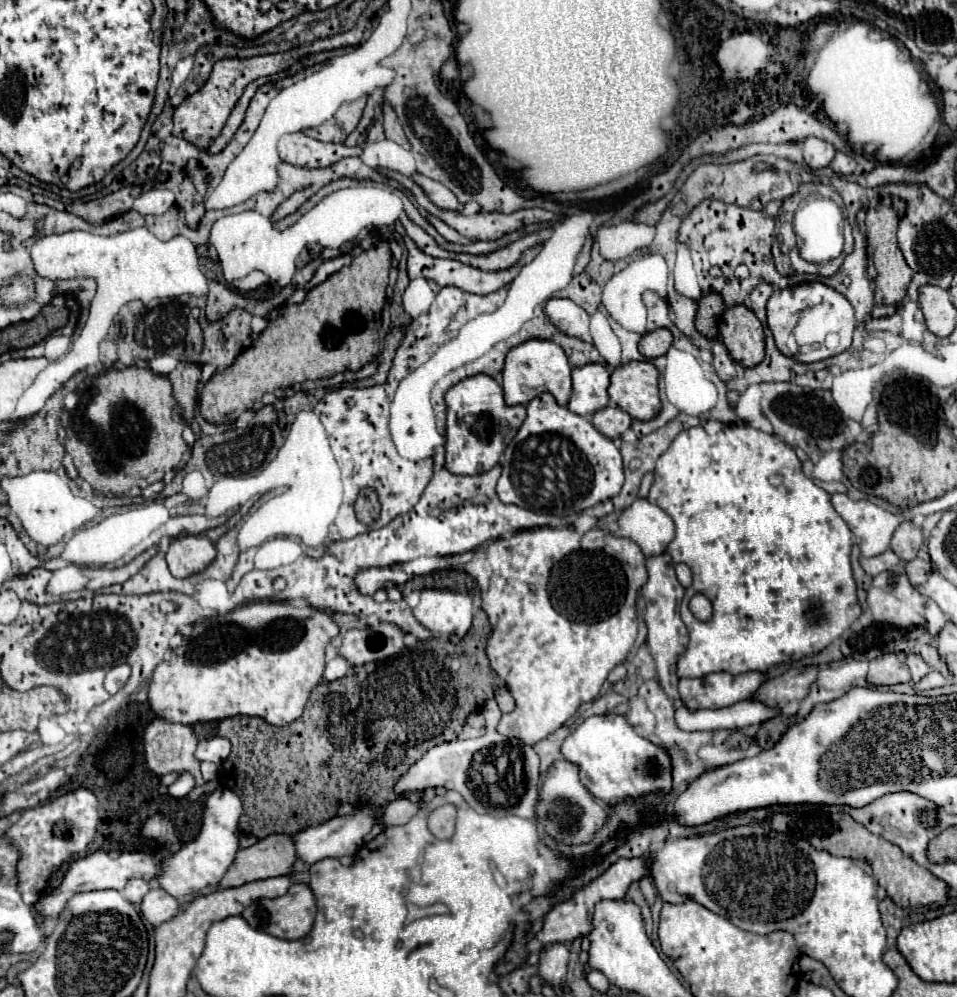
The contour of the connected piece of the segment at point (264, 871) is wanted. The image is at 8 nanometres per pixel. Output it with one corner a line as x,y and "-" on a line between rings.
268,835
248,849
236,853
234,863
220,881
220,889
240,887
250,881
288,875
298,855
292,835

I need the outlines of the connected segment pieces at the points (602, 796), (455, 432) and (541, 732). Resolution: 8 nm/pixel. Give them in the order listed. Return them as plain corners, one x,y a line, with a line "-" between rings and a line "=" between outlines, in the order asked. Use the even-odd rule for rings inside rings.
592,715
584,723
580,723
562,743
562,755
564,759
580,765
580,781
582,785
602,803
608,807
614,807
618,803
624,803
628,799
642,799
646,795
658,793
668,795
672,791
672,761
668,751
662,745
652,743
650,739
644,739
634,731
634,727
628,723
626,715
=
474,375
468,377
446,391
446,407
448,407
448,423
446,423
446,469
454,475
478,475
490,471
506,445
512,441
516,431
526,419
524,405
506,405
502,399
502,387
490,375
-
474,413
478,415
478,433
468,429
462,423
462,417
-
502,425
510,427
510,433
500,435
=
574,527
526,529
526,531
512,535
510,539
500,539
500,541
490,543
488,547
476,549
474,559
470,563
456,565
456,569
464,569
466,573
470,573
478,581
478,585
482,587
482,609
488,613
490,627
492,627
492,631
488,635
486,653
488,653
492,669
506,681
508,691
516,699
516,709
512,713
502,715
500,725
498,725
498,733
520,739
524,745
536,745
540,739
546,739
560,725
564,725
576,713
576,709
582,703
596,699
606,677
608,677
608,671
614,669
618,663
622,663
626,659
628,651
634,645
636,631
638,631
638,625
636,625
636,595
638,595
638,589
646,583
648,575
646,575
646,565
644,565
644,553
630,539
618,539
612,533
606,533
602,529
590,529
584,535
576,533

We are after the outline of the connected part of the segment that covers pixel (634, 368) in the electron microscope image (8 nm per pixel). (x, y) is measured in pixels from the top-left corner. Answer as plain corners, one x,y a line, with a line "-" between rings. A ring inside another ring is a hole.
630,361
616,367
608,387
614,405
624,409
632,419
652,419
660,411
658,371
650,361

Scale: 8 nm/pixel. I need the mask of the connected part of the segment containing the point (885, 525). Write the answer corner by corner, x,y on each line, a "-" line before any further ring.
834,493
832,505
848,523
864,557
876,557
890,549
894,529
906,519
904,513
892,513
868,499
854,501
848,495

